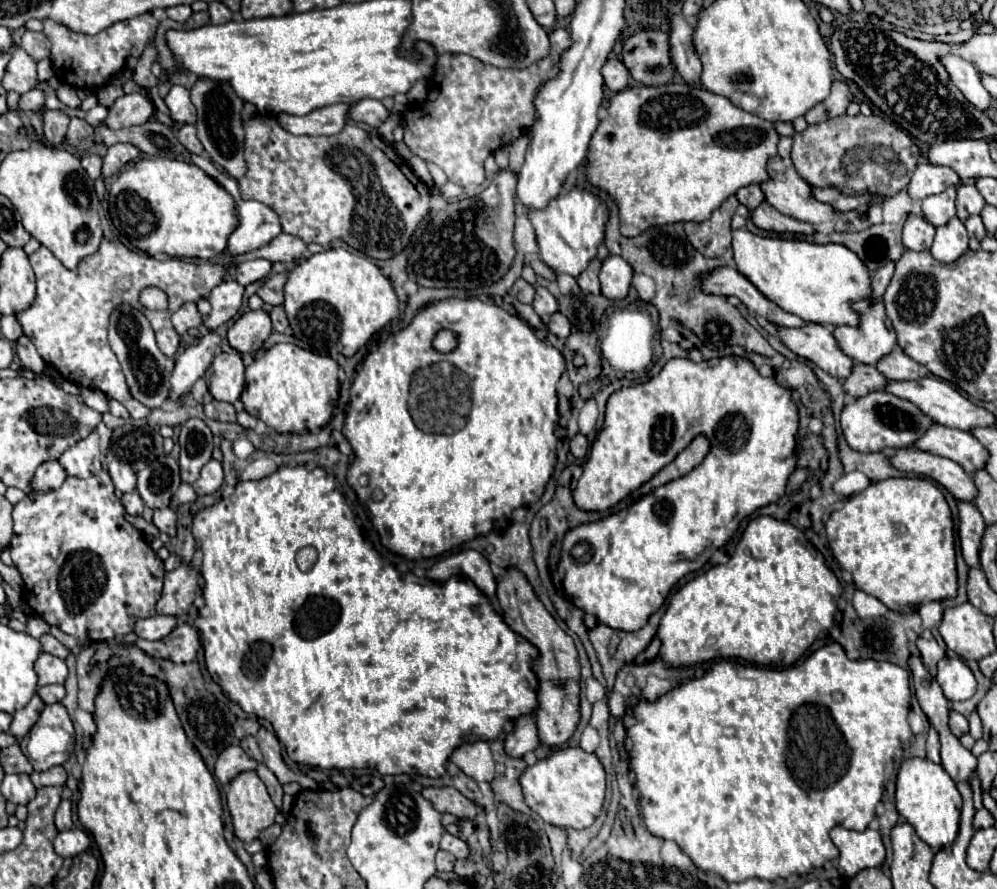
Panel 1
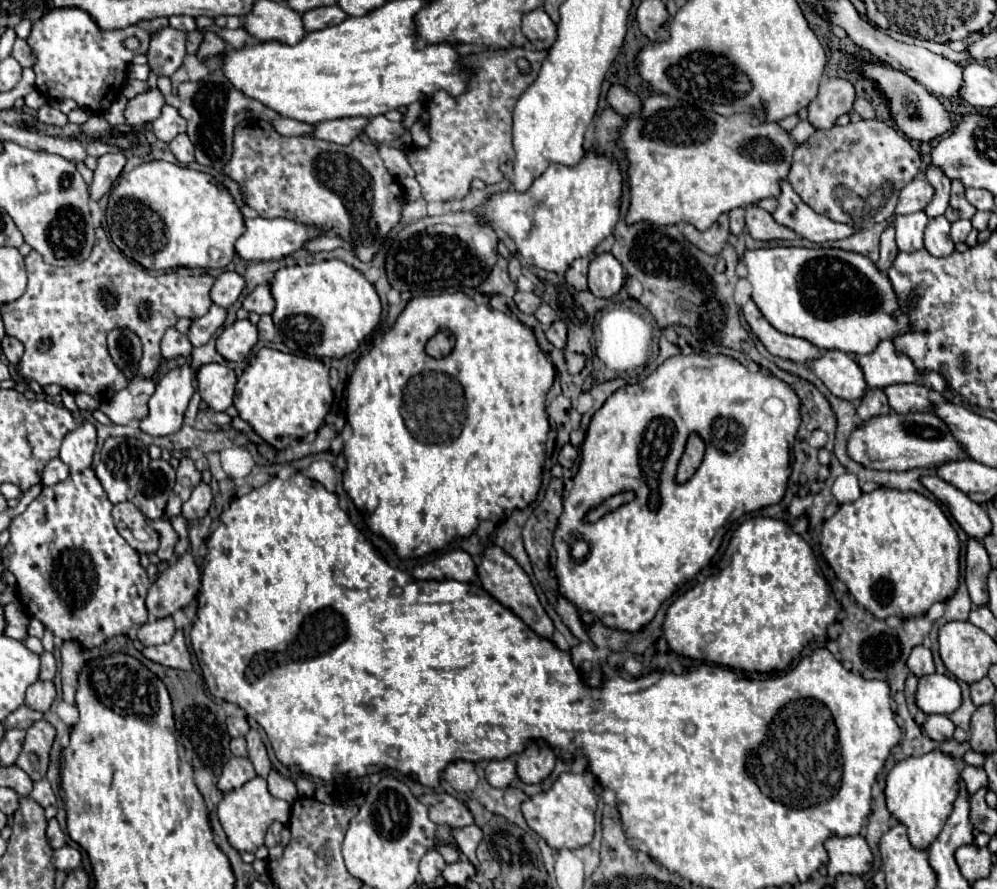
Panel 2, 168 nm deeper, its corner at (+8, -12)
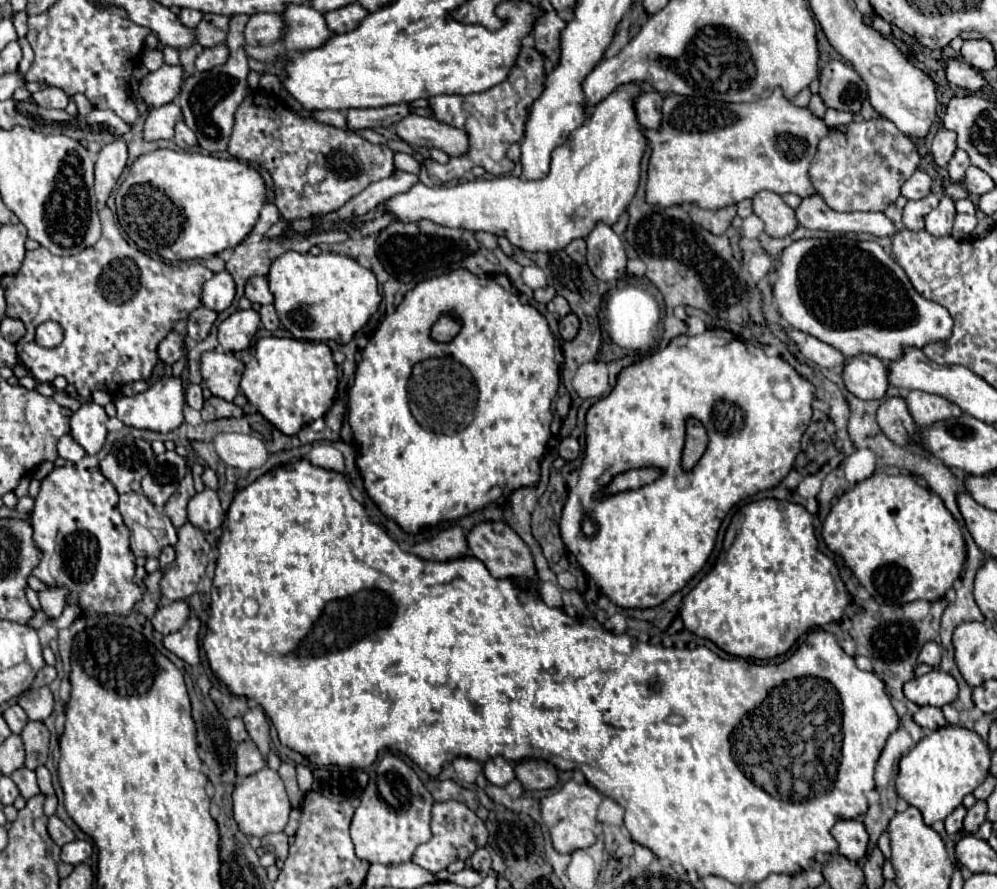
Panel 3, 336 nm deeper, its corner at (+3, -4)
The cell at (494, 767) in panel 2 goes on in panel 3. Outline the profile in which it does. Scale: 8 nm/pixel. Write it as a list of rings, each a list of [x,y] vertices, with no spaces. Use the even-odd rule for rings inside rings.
[[[495,757],[495,759],[489,759],[485,765],[483,765],[483,771],[485,771],[485,777],[497,785],[497,787],[505,787],[509,781],[515,779],[515,773],[513,773],[513,765],[503,759],[503,757]]]

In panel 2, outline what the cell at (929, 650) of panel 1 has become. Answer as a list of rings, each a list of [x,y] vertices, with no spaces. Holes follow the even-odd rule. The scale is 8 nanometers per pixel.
[[[918,645],[912,649],[908,661],[906,661],[908,669],[916,675],[916,677],[924,677],[930,675],[934,671],[934,661],[932,661],[932,653],[930,649],[926,649],[924,645]]]

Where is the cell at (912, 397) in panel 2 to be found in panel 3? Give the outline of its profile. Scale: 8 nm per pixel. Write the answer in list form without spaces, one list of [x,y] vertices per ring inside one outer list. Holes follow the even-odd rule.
[[[911,391],[905,401],[919,427],[929,427],[933,423],[963,415],[961,409],[957,409],[957,405],[945,401],[945,397],[933,397],[931,393]]]

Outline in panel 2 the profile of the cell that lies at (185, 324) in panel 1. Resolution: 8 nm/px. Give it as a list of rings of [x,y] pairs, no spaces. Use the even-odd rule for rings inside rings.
[[[168,327],[166,333],[164,333],[164,337],[162,337],[160,349],[162,349],[162,357],[164,357],[164,359],[176,359],[176,357],[180,357],[180,355],[190,357],[192,343],[190,343],[190,339],[188,339],[184,333],[180,333],[176,327]]]

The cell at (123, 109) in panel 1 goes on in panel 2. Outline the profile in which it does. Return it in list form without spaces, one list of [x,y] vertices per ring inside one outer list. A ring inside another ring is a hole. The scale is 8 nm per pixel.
[[[158,89],[146,91],[146,93],[130,99],[130,103],[126,105],[126,111],[124,111],[124,119],[128,125],[152,123],[156,117],[160,117],[162,105],[164,105],[164,97]]]

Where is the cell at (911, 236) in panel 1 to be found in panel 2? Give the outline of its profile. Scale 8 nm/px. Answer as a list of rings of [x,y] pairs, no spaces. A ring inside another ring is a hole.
[[[924,211],[910,213],[910,215],[898,215],[896,217],[896,245],[898,251],[914,253],[924,247],[924,229],[928,225],[928,217]]]

